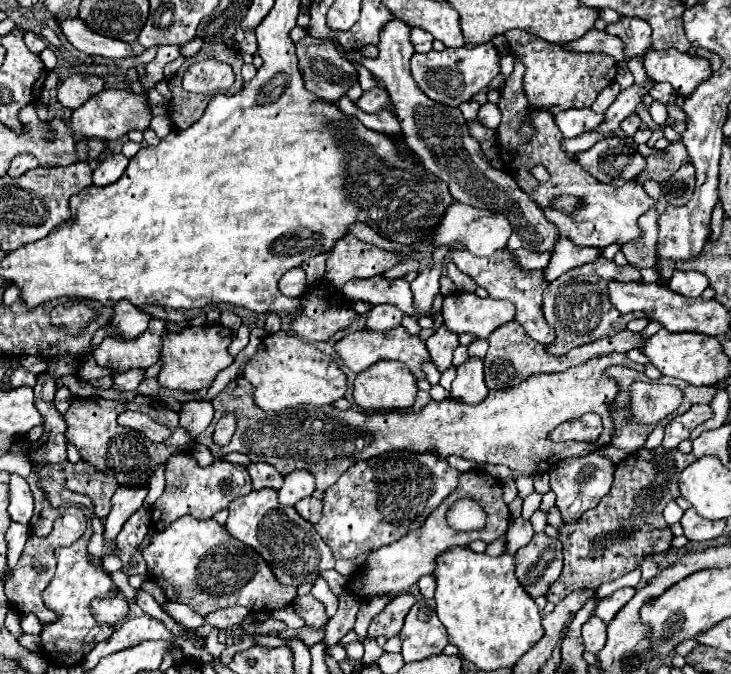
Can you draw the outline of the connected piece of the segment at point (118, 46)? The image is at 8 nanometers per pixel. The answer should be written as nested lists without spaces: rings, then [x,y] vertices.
[[[80,16],[66,18],[60,22],[62,34],[68,42],[86,56],[102,56],[102,58],[128,58],[132,56],[130,44],[124,44],[116,38],[108,38],[90,30]]]

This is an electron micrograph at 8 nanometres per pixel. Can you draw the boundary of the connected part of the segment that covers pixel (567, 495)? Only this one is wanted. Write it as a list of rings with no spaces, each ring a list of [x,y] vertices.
[[[590,452],[584,458],[568,458],[558,462],[548,474],[552,492],[556,494],[556,506],[562,512],[562,520],[570,524],[578,520],[580,514],[584,514],[588,508],[594,508],[610,492],[614,464],[598,452]]]

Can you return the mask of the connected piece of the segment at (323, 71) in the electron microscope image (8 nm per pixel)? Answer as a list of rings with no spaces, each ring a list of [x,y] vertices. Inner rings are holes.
[[[306,36],[304,40],[300,40],[296,44],[296,56],[298,56],[298,70],[304,78],[304,86],[314,92],[318,98],[326,100],[326,102],[336,102],[342,94],[348,92],[348,88],[352,84],[356,84],[356,68],[352,62],[346,60],[344,54],[340,54],[332,42],[326,40],[318,40],[312,36]]]

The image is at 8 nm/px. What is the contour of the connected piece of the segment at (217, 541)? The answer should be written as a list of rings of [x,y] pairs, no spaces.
[[[192,516],[178,518],[174,526],[152,534],[152,544],[144,548],[148,576],[162,586],[170,602],[182,602],[200,616],[230,606],[246,606],[252,612],[274,612],[292,604],[296,586],[284,586],[272,574],[268,562],[250,546],[232,538],[224,526]]]

